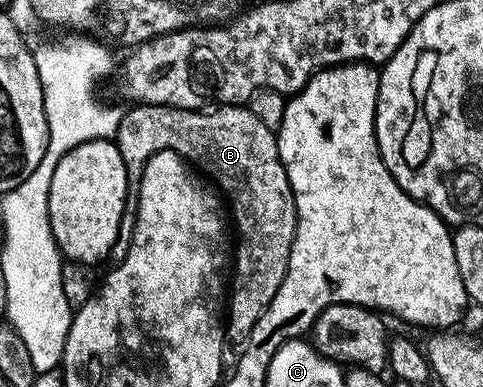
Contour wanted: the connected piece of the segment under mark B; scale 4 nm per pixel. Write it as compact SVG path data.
M142 104L130 108L131 111L128 109L124 113L113 139L125 164L127 195L121 224L117 228L117 240L113 240L109 255L110 261L117 263L125 260L129 252L143 163L162 150L177 152L222 191L230 217L231 214L235 217L239 243L233 246L235 275L231 278L231 315L225 318L225 338L230 345L232 342L236 348L242 347L253 332L253 324L261 320L261 312L265 312L273 296L277 296L281 280L285 280L297 228L295 197L279 159L276 131L267 128L243 104L219 104L206 110L178 110L172 106Z

